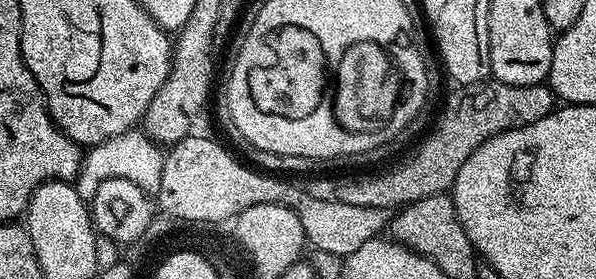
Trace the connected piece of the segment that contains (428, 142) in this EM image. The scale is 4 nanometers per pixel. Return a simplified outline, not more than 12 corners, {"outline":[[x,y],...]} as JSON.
{"outline":[[545,83],[453,89],[407,160],[336,199],[401,209],[453,189],[488,138],[556,107]]}

